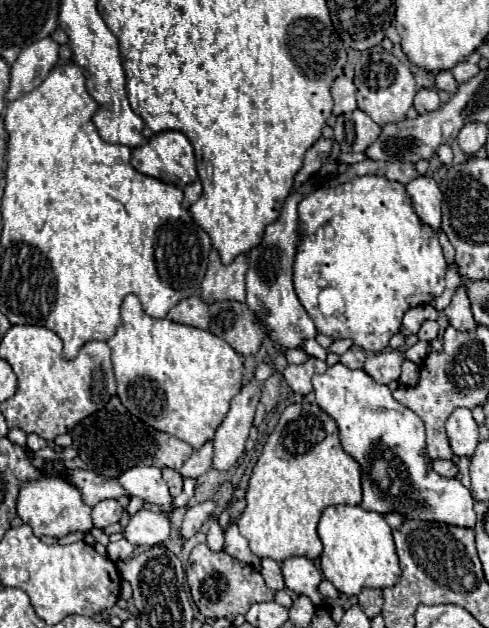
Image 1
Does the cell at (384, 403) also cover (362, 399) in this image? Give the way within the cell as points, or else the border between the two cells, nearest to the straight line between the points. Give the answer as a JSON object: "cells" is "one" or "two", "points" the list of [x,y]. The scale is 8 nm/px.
{"cells":"one","points":[[373,399]]}

